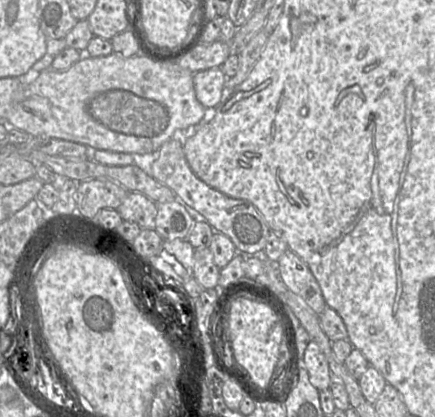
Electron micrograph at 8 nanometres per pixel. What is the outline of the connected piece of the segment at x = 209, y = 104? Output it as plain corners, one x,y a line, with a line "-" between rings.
213,67
193,74
197,100
207,110
213,110
223,99
226,77
220,67

